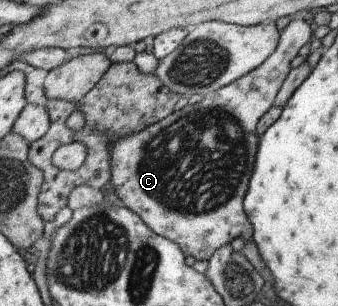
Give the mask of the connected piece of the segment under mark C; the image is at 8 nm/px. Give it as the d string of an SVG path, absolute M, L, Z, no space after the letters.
M291 20L280 34L275 51L251 72L205 96L199 103L187 104L155 125L110 145L110 181L123 205L134 211L151 231L176 243L186 256L207 261L219 248L230 245L237 237L245 237L247 243L253 241L253 229L243 211L243 197L255 163L255 143L260 139L256 127L274 105L277 92L291 71L291 60L313 37L314 26L309 25L309 20Z

